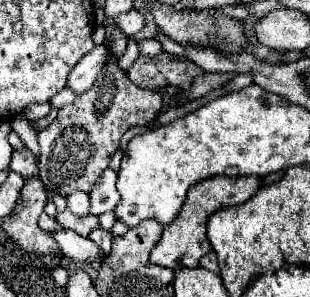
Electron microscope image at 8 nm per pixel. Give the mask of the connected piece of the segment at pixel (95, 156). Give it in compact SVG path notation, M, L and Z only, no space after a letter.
M105 23L103 27L107 31L105 45L109 45L109 51L113 53L109 65L105 65L105 69L99 73L97 81L87 93L79 95L73 103L61 107L55 123L39 133L39 177L47 189L51 185L51 191L61 197L69 197L73 191L89 193L101 173L109 167L113 153L119 149L123 133L129 127L151 123L163 107L163 93L139 89L119 69L117 59L127 47L127 35L111 23Z

